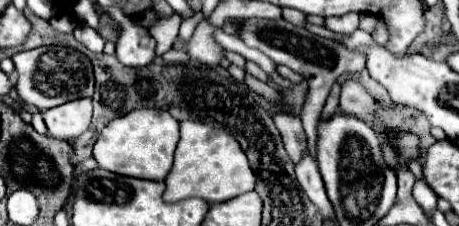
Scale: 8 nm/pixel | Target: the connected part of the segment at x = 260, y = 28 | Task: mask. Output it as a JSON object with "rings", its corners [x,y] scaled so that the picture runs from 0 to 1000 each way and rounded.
{"rings":[[[532,84],[527,93],[527,155],[523,173],[580,235],[597,279],[623,288],[636,314],[649,314],[675,376],[667,456],[658,473],[658,553],[671,597],[671,677],[688,695],[688,633],[693,633],[693,553],[697,553],[697,500],[710,456],[710,429],[719,412],[719,385],[732,350],[741,350],[754,314],[780,323],[797,296],[797,243],[780,243],[780,226],[754,226],[754,208],[736,208],[723,173],[693,164],[667,128],[641,119],[619,84],[588,93],[588,84]]]}

